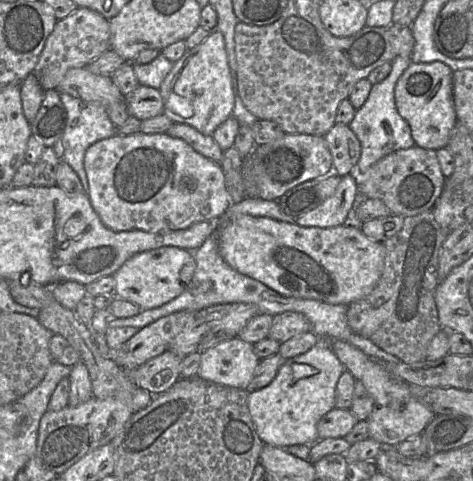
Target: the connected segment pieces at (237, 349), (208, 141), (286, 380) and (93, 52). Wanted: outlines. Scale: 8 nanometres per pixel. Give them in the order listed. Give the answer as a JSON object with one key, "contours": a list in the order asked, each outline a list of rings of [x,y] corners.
{"contours":[[[[234,337],[201,353],[197,377],[247,390],[259,361],[253,344]]],[[[173,122],[166,134],[184,140],[202,156],[221,166],[223,151],[211,135],[205,135],[188,124]]],[[[324,339],[307,352],[286,359],[267,386],[249,391],[248,409],[263,443],[274,447],[289,447],[317,442],[317,424],[335,408],[337,382],[345,370],[329,340]]],[[[78,7],[67,17],[57,20],[53,31],[46,39],[33,75],[44,91],[56,89],[70,69],[88,66],[108,49],[110,28],[107,20],[94,10]]]]}

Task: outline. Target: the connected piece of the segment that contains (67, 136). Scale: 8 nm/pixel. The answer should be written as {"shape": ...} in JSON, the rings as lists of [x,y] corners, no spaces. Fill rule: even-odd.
{"shape":[[[60,93],[60,100],[67,112],[66,126],[62,135],[64,147],[62,160],[65,161],[78,175],[83,190],[88,195],[89,184],[83,163],[85,152],[88,147],[95,142],[115,135],[117,133],[117,128],[111,122],[105,107],[100,103],[84,102],[66,93]]]}

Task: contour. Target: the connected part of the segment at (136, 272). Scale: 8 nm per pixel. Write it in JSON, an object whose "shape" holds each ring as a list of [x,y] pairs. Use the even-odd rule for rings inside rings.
{"shape":[[[163,246],[135,254],[112,276],[116,297],[136,304],[141,311],[160,307],[178,297],[192,279],[196,268],[193,252],[175,246]]]}

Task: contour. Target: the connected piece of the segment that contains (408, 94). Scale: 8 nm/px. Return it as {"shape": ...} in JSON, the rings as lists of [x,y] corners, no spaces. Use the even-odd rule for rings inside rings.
{"shape":[[[442,62],[411,63],[395,87],[396,108],[409,124],[415,146],[439,150],[446,148],[457,123],[453,103],[453,71]]]}

